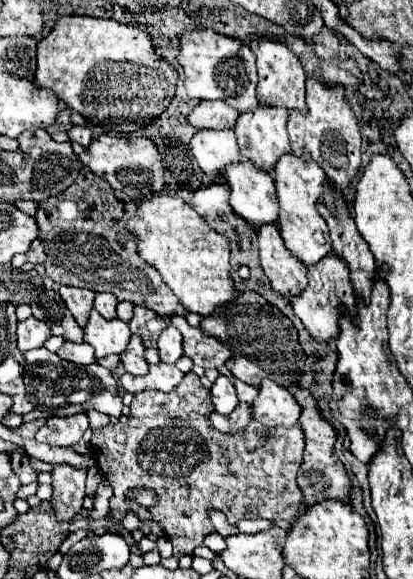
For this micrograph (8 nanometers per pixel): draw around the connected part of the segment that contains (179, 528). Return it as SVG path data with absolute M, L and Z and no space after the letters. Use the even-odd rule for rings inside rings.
M189 371L185 379L175 391L141 391L135 395L131 403L131 415L127 423L107 425L101 431L93 433L91 445L97 455L97 465L103 471L105 479L113 487L113 497L109 501L107 519L113 525L123 527L123 519L127 513L135 513L139 519L155 519L165 527L167 537L173 541L173 557L193 555L193 549L203 545L203 539L213 533L213 525L207 517L207 509L219 509L227 515L229 523L235 525L241 519L285 519L295 523L299 517L299 509L303 505L303 495L297 487L297 471L303 463L303 431L301 427L263 427L259 421L251 419L245 431L237 435L225 435L215 431L209 421L213 413L211 395L201 385L199 377ZM149 487L155 489L159 503L151 509L143 509L135 503L125 503L125 495L129 489Z

